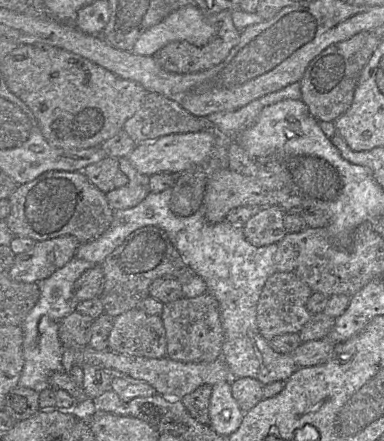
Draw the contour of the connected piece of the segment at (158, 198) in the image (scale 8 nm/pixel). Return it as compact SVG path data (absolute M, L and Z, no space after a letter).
M172 188L159 193L150 191L138 205L114 210L113 220L107 231L94 241L80 244L74 257L101 265L135 230L145 226L156 226L165 230L189 271L205 281L207 292L211 293L220 305L224 330L221 358L230 370L231 379L249 377L263 385L276 381L285 382L299 367L291 355L273 350L270 343L260 334L256 321L257 304L263 286L276 272L275 254L278 244L255 247L246 240L243 227L226 220L217 224L208 223L202 206L190 216L177 216L169 206L171 194Z

